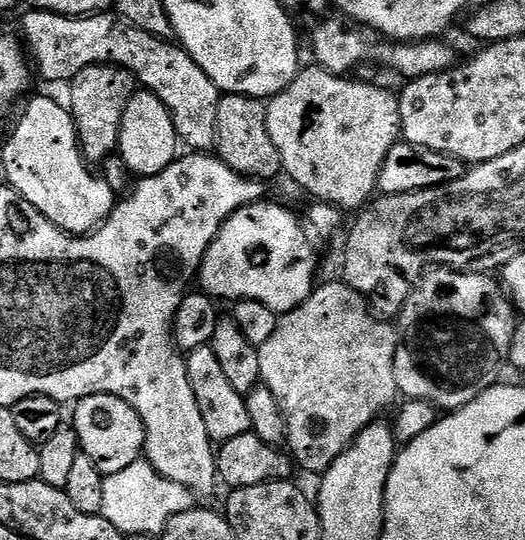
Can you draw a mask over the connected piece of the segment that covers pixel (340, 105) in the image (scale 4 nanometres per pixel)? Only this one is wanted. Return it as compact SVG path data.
M318 66L310 67L304 67L287 89L266 101L269 138L277 146L283 172L291 175L292 182L304 188L312 201L340 210L362 209L376 195L385 154L400 143L399 101L394 91L386 92L375 84L357 84L353 78L334 76Z

